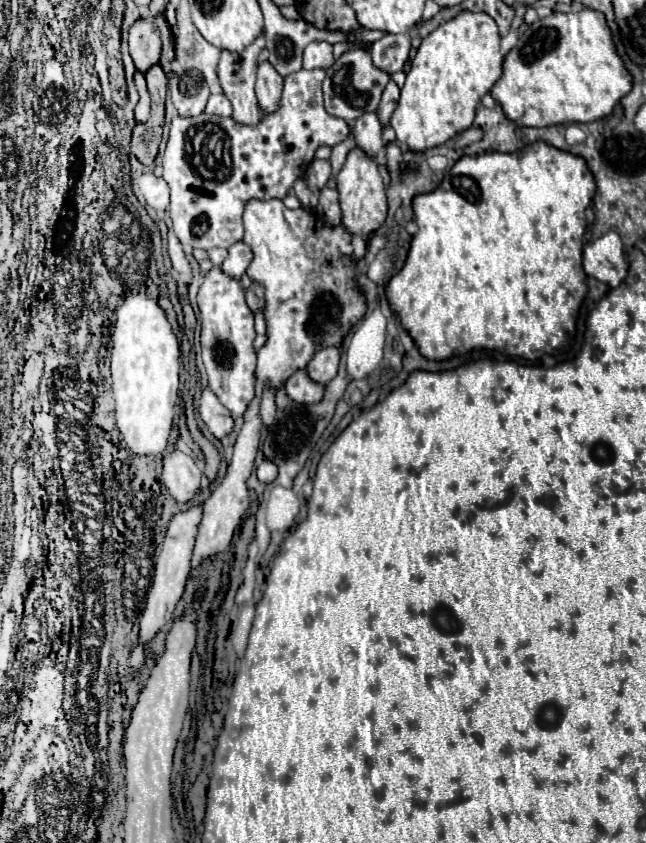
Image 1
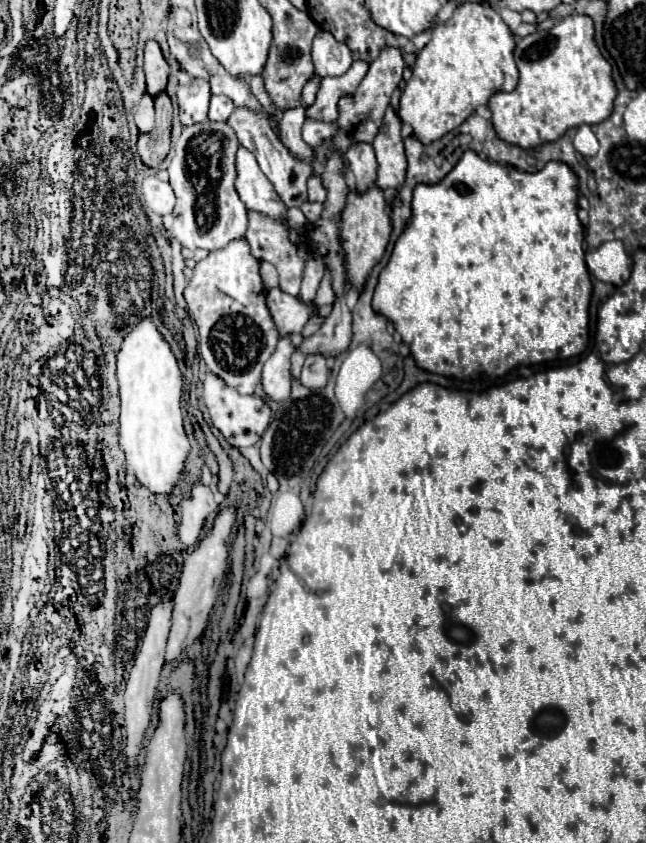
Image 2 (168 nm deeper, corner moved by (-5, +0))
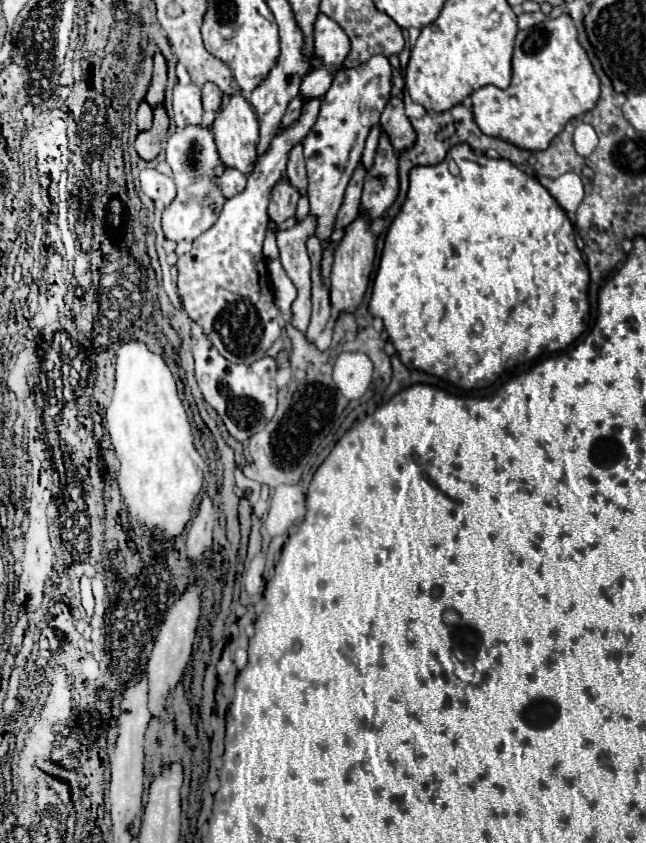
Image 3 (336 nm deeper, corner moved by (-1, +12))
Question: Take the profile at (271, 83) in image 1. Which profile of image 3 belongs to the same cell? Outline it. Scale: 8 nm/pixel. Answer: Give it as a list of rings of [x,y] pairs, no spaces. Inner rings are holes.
[[[295,145],[287,153],[287,177],[289,181],[299,189],[299,193],[307,191],[307,171],[305,171],[305,157],[303,157],[303,145]]]

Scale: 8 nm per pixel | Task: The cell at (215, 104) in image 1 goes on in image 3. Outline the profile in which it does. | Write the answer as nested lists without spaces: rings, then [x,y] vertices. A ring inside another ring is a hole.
[[[205,83],[201,91],[203,91],[203,109],[205,111],[219,111],[221,103],[223,103],[221,89],[215,83]]]

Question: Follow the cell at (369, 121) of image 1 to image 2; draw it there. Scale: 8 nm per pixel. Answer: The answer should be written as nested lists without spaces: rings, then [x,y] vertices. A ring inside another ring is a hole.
[[[361,143],[361,145],[353,145],[347,151],[347,159],[349,159],[349,169],[355,175],[355,191],[359,195],[363,195],[375,181],[377,177],[377,159],[375,159],[375,151],[371,145]]]

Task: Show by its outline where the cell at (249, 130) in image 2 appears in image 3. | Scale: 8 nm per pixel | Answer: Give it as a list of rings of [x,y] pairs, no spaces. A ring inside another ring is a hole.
[[[279,179],[269,195],[269,217],[275,223],[283,223],[285,219],[295,215],[299,201],[299,191],[289,183],[289,179]]]

